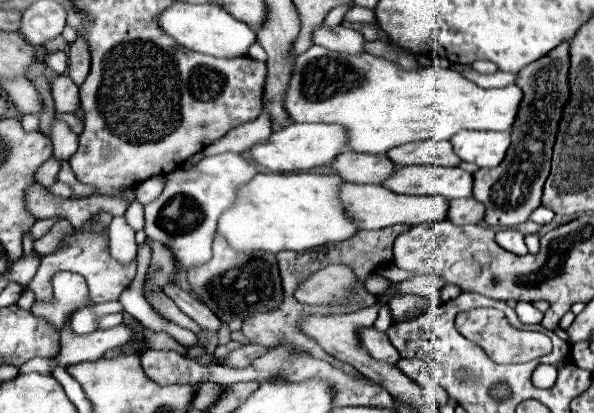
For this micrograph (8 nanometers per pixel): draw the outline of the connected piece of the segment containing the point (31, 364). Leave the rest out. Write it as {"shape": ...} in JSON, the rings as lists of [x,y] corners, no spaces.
{"shape":[[[31,358],[31,360],[27,360],[27,362],[19,368],[19,372],[21,372],[21,374],[23,374],[23,372],[39,372],[39,374],[49,374],[53,364],[55,364],[55,362],[53,362],[53,360],[49,360],[49,358]]]}

